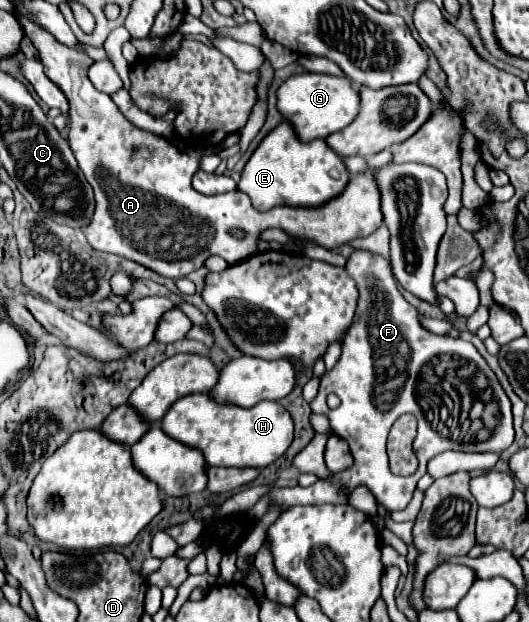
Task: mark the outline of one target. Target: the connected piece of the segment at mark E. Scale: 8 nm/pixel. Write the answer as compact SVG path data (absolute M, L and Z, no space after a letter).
M282 120L258 144L242 170L238 190L246 192L258 210L268 210L280 204L288 206L320 206L332 196L338 196L350 180L342 158L330 150L324 140L302 142L288 120Z

